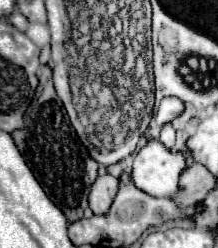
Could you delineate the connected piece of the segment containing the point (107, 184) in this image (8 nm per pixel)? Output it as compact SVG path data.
M99 168L99 176L93 182L89 194L89 206L93 214L105 214L113 202L115 192L117 192L117 178L111 176L105 168Z

